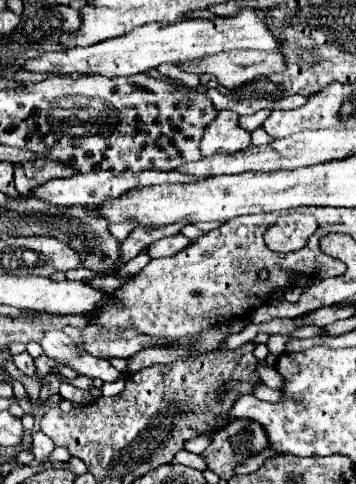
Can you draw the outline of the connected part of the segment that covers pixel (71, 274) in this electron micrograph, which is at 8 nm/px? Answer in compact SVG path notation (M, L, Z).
M84 267L68 270L65 273L66 279L71 281L84 281L95 278L96 275L91 270L88 270Z

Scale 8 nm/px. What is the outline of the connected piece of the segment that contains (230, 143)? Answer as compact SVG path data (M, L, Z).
M218 112L216 120L204 130L200 152L202 154L234 154L252 144L252 134L240 128L236 112Z

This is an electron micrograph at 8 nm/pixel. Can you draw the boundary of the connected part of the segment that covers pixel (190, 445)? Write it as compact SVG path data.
M200 435L187 441L184 449L195 454L201 454L210 445L210 443L211 438L209 436Z

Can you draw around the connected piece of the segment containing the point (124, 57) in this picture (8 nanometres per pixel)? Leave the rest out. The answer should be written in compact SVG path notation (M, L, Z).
M244 8L236 16L230 18L214 18L214 20L180 20L170 26L146 24L138 26L132 32L104 40L100 44L88 48L70 48L66 52L50 52L44 56L36 56L24 64L28 72L86 72L86 74L102 74L108 78L114 76L132 76L138 72L148 72L158 68L160 64L178 64L186 60L196 60L208 54L218 54L226 50L278 50L278 40L266 28L266 12Z

